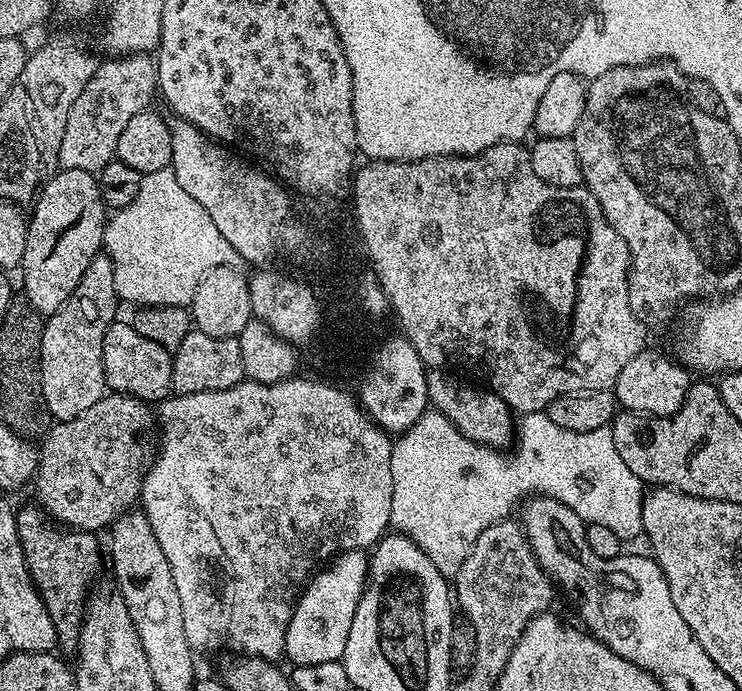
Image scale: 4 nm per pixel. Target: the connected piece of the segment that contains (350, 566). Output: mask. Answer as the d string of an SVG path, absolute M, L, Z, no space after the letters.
M364 550L341 551L304 585L292 610L290 626L286 626L284 656L292 659L293 665L344 659L350 622L354 622L354 610L358 610L358 602L368 583L368 557L369 553Z

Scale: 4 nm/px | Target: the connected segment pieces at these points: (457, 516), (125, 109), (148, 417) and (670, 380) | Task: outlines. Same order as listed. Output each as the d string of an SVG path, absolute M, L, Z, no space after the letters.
M429 410L414 422L414 426L395 437L390 454L390 478L392 479L392 505L390 506L391 527L399 535L409 536L438 566L445 578L455 577L466 554L478 542L478 534L486 526L494 526L499 520L513 515L512 507L519 505L533 494L549 496L574 510L585 524L598 524L614 530L622 542L628 542L643 533L642 506L646 495L644 481L622 462L618 449L614 447L611 427L575 432L554 426L544 412L530 412L518 424L518 443L513 456L503 456L504 452L495 447L474 442L462 435L441 412Z
M151 55L117 56L108 58L97 67L96 72L86 82L86 90L78 94L70 114L66 118L66 130L62 130L62 142L58 150L60 168L86 170L98 174L108 163L116 159L118 138L126 122L134 114L145 111L157 95L156 61Z
M112 392L94 402L90 410L82 410L78 418L53 423L44 433L38 444L42 461L42 490L70 490L70 496L43 496L38 501L39 507L43 508L53 521L76 528L79 532L99 533L100 528L107 529L117 516L129 511L139 501L146 459L144 460L144 444L136 437L136 432L148 432L151 428L153 431L154 412L148 408L151 407L143 400Z
M648 346L634 354L634 358L630 358L622 370L618 370L614 391L617 405L623 411L641 412L643 416L673 416L684 405L694 380L689 369L669 353L668 356Z

